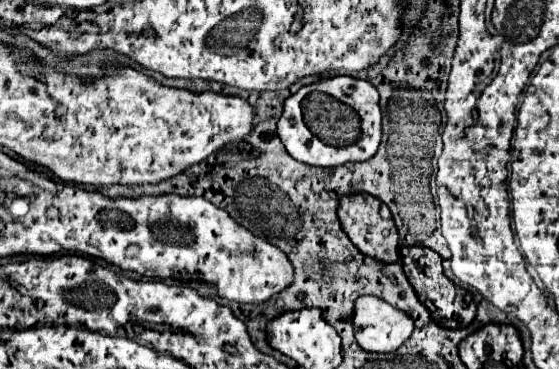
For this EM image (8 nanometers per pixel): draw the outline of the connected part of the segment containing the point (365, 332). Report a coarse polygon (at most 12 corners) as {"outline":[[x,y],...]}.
{"outline":[[379,297],[355,301],[365,351],[389,353],[411,337],[413,319]]}

